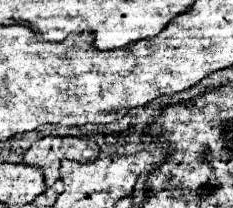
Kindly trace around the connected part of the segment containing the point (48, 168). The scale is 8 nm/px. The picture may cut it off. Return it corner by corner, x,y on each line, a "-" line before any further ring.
46,136
36,140
24,158
24,164
40,166
44,170
46,187
51,187
60,179
60,162
92,162
98,158
98,144
90,138
58,138

